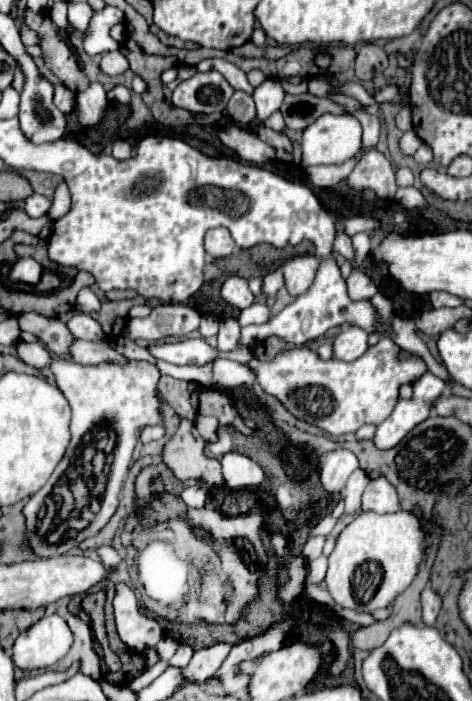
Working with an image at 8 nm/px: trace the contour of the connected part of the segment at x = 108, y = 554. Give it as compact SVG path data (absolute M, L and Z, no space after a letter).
M101 546L101 548L97 548L97 552L99 552L99 556L101 556L101 560L105 562L105 564L119 564L119 552L115 550L115 548L111 548L111 546Z

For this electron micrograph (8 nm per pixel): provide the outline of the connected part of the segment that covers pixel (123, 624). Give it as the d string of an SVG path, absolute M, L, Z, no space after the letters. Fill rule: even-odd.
M131 588L117 590L113 608L115 608L117 632L129 650L143 652L145 648L153 648L163 638L161 626L155 620L139 614L137 600Z

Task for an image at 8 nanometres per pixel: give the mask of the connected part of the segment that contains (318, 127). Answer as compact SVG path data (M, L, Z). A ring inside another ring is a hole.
M321 116L305 128L301 140L301 166L341 164L361 150L361 124L355 116Z

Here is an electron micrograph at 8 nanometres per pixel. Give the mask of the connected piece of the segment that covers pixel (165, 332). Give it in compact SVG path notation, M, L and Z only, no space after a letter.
M159 304L145 318L131 318L123 330L129 340L161 340L167 336L187 336L199 328L201 314L183 304Z

